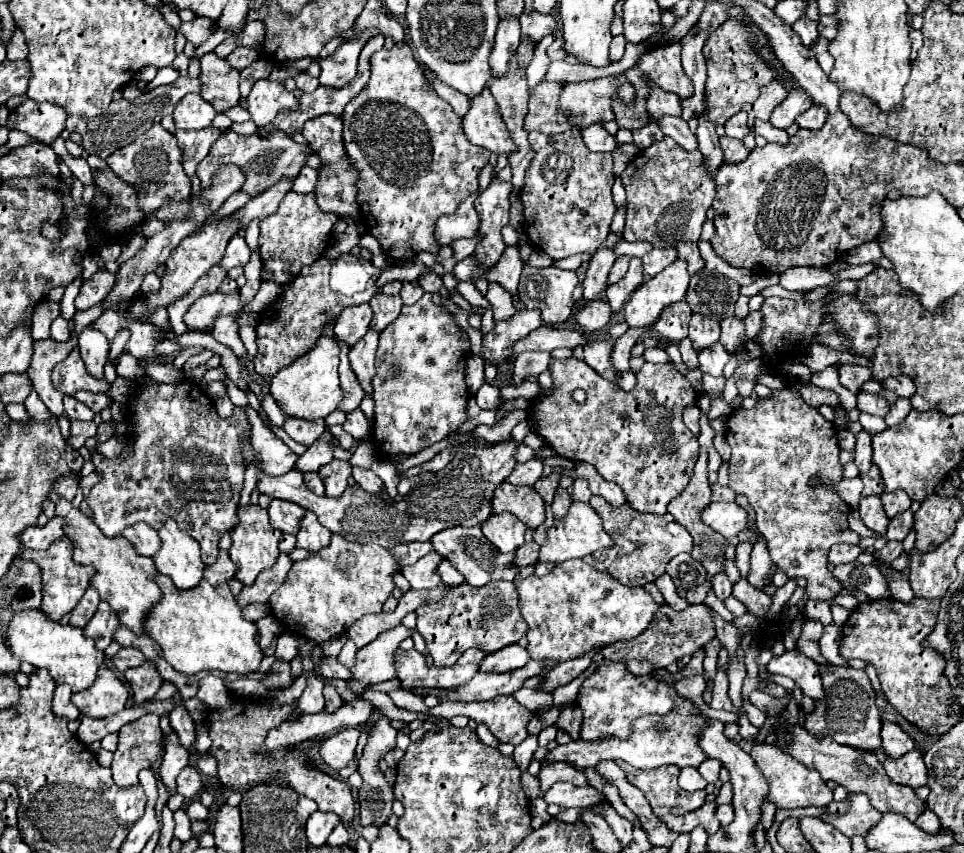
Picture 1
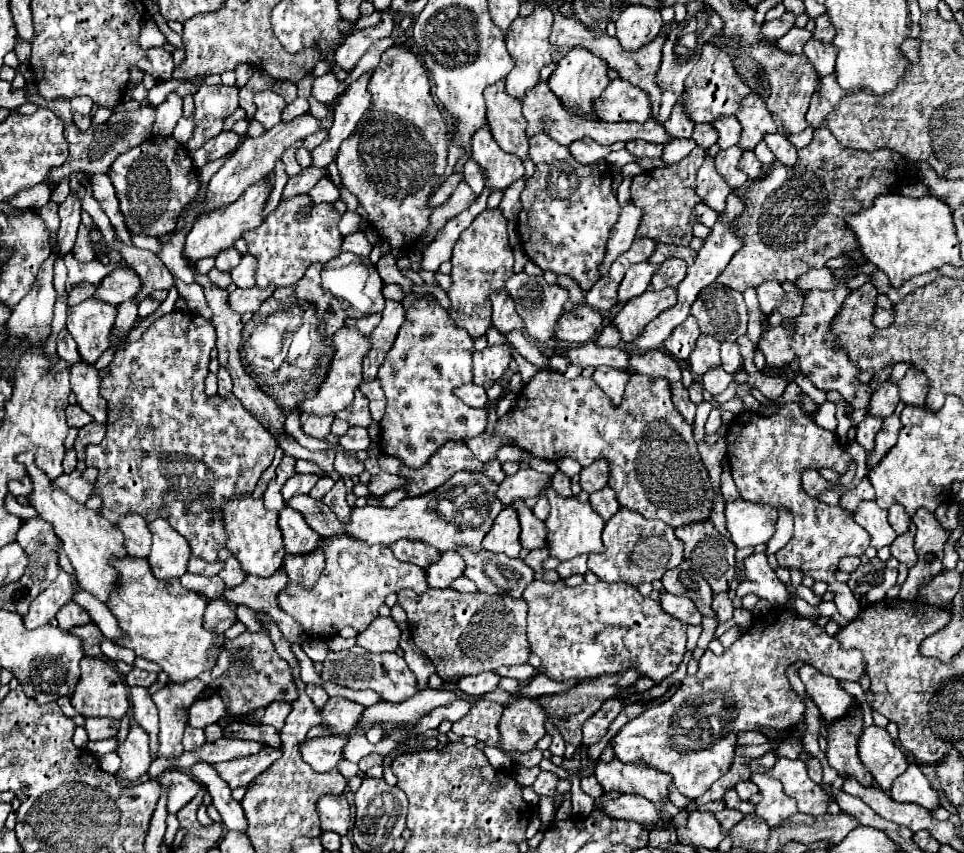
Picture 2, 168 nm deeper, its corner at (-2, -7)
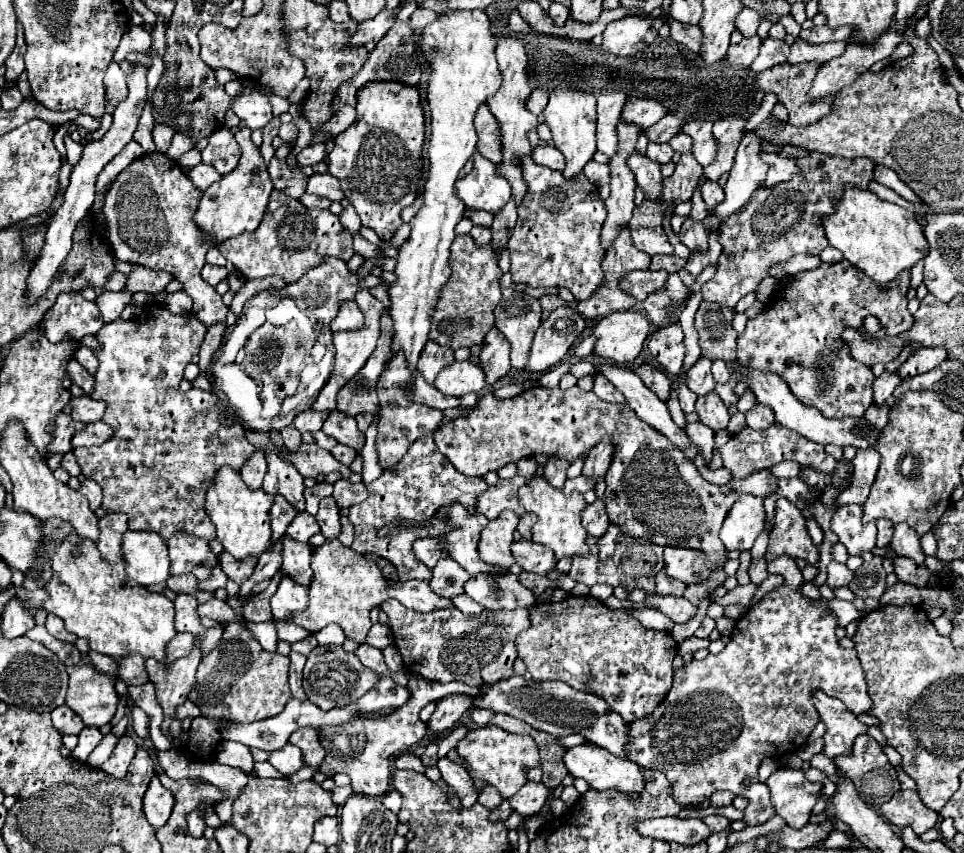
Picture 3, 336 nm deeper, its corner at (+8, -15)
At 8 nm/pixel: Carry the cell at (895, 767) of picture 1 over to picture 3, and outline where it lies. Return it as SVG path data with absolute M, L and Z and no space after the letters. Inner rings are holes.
M915 789L897 791L891 797L891 801L881 805L881 813L889 823L897 827L909 825L913 827L915 833L925 833L927 829L935 827L939 821L939 813L925 807L925 803L921 801Z

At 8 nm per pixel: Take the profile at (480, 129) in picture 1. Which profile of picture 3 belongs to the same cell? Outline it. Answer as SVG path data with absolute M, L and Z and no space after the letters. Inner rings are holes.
M475 151L471 173L457 181L457 195L469 209L497 213L509 201L511 187L505 183L505 177L499 175L497 165Z

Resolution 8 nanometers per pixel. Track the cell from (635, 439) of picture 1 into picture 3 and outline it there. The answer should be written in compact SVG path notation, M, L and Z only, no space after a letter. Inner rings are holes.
M577 385L567 391L531 387L511 399L493 399L491 393L485 393L475 409L443 423L433 435L439 451L443 451L457 471L477 477L499 471L507 461L517 463L521 457L545 455L573 463L603 437L609 437L615 447L605 477L609 521L631 537L647 539L663 547L701 549L707 553L713 569L725 555L719 529L733 503L749 493L767 497L779 489L779 479L769 469L739 481L733 479L721 487L705 481L695 463L685 459L685 453L673 447L655 427L641 421L627 403L605 403L593 391L583 391Z

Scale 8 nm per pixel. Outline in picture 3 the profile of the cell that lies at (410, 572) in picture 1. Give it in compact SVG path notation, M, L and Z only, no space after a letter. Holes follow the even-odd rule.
M439 559L439 563L433 567L433 577L429 581L429 587L441 595L451 599L453 595L463 593L463 583L465 579L469 579L469 573L459 565L453 563L453 559Z

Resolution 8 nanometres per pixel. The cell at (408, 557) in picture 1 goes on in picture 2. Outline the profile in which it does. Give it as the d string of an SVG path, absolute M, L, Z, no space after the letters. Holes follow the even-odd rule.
M399 539L391 543L391 551L395 559L403 563L413 563L417 567L429 567L431 563L439 561L441 555L441 551L435 551L435 547L427 547L427 543L407 541L407 539Z

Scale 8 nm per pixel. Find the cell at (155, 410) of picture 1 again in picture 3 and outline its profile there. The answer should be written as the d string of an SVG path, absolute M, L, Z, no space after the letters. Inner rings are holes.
M151 303L151 305L147 305L143 311L149 311L149 313L141 313L141 315L137 315L137 317L129 319L129 321L117 319L117 321L113 321L113 323L103 325L103 327L95 333L95 339L99 341L99 349L97 349L97 353L95 353L95 357L97 357L97 361L99 361L99 369L97 369L97 373L95 373L95 391L93 391L91 397L97 399L97 401L103 401L103 403L107 405L107 409L105 409L105 413L103 413L103 421L105 421L107 425L111 425L113 437L111 437L109 441L105 441L103 445L99 445L99 447L77 447L77 449L73 449L73 453L75 453L75 457L77 457L77 463L79 463L79 467L81 467L81 473L83 473L87 479L97 481L99 487L103 489L103 505L101 505L101 507L105 509L105 513L125 513L125 515L129 517L129 529L133 529L133 531L157 531L165 541L171 539L175 533L185 531L185 533L191 533L191 535L199 537L199 539L205 539L205 541L211 543L211 541L215 539L215 535L213 535L213 523L209 523L209 517L205 515L205 493L207 493L207 489L213 485L215 475L217 475L217 471L219 471L223 465L227 465L227 467L231 467L231 469L235 469L235 471L241 471L243 463L245 463L247 459L251 459L257 449L245 439L245 435L243 435L243 431L245 431L243 425L233 419L233 415L229 413L227 405L225 405L219 397L209 395L209 393L203 393L203 391L199 391L199 389L191 389L191 391L187 391L187 393L183 393L183 391L179 389L179 383L183 381L183 371L185 371L187 363L191 363L193 355L199 353L201 343L203 343L205 333L207 333L207 327L205 327L203 323L197 323L197 319L195 319L193 315L173 315L173 313L165 311L165 307L159 305L159 303ZM181 485L193 485L193 495L181 495L181 491L175 489L175 487L181 487Z

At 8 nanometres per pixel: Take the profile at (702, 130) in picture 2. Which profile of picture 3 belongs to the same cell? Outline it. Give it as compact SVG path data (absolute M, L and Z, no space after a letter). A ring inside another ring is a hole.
M681 133L681 135L675 135L675 137L669 141L669 145L673 147L673 151L687 153L687 151L691 151L691 149L693 149L693 139L691 139L689 135Z

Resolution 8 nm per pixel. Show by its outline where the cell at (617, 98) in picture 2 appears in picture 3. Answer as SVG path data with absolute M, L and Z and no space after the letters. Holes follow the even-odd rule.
M627 97L623 111L621 111L621 119L625 123L633 123L641 129L649 129L651 125L655 125L661 115L665 115L665 105L661 101L655 99L639 99L639 97Z

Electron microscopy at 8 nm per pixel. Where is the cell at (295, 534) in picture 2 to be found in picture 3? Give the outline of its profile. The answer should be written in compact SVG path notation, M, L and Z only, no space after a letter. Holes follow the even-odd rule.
M287 535L281 539L283 549L281 549L281 557L283 557L283 565L281 569L287 571L287 575L291 579L295 579L301 585L309 585L309 579L313 575L309 561L311 561L311 545L309 543L299 543L295 539L289 539Z

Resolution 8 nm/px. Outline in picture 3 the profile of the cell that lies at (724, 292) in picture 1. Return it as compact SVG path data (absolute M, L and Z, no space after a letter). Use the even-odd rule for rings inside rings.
M701 301L695 313L695 329L699 333L701 355L713 361L723 359L725 363L731 363L737 359L737 347L735 347L737 333L731 325L733 315L735 311L729 307Z

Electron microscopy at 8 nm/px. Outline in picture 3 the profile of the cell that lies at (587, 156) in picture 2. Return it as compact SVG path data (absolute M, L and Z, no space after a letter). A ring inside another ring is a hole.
M545 145L545 147L533 147L533 161L537 165L545 165L549 169L555 169L555 171L563 171L565 169L565 157L561 155L561 151L553 145Z

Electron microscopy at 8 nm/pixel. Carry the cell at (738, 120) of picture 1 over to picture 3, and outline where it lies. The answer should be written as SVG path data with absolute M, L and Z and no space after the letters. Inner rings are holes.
M711 121L685 123L685 133L693 137L693 155L703 167L715 161L717 149L719 149L719 141L713 137L711 127L713 127Z

